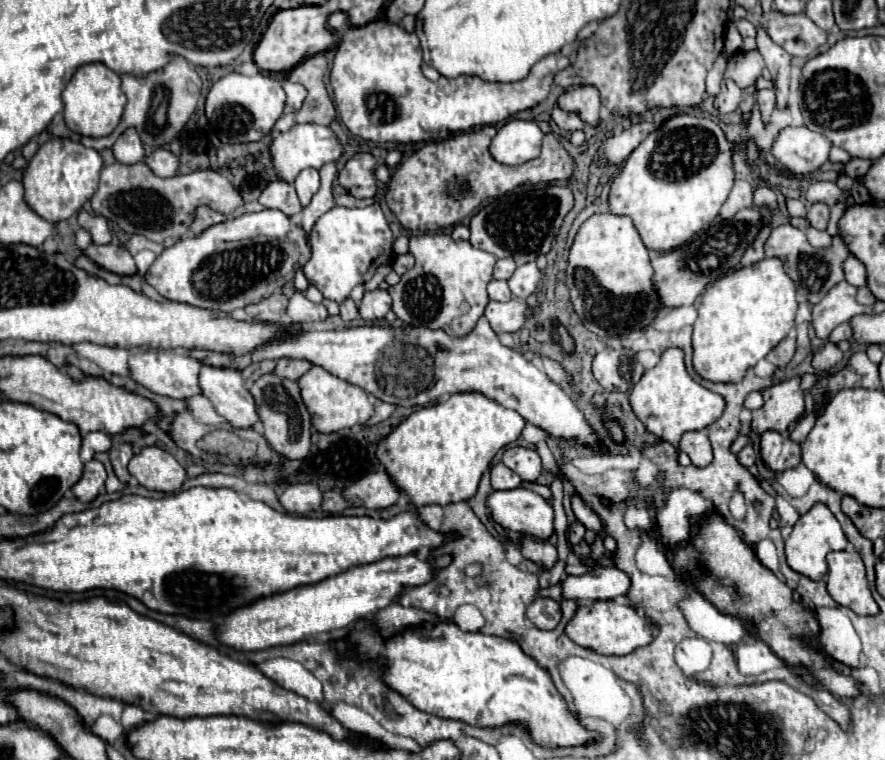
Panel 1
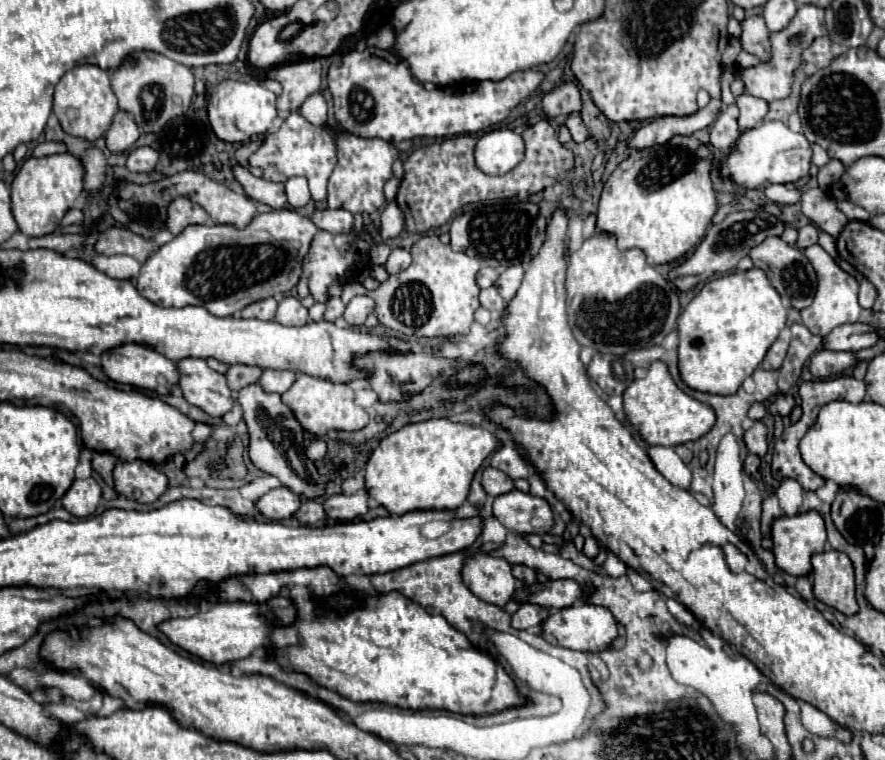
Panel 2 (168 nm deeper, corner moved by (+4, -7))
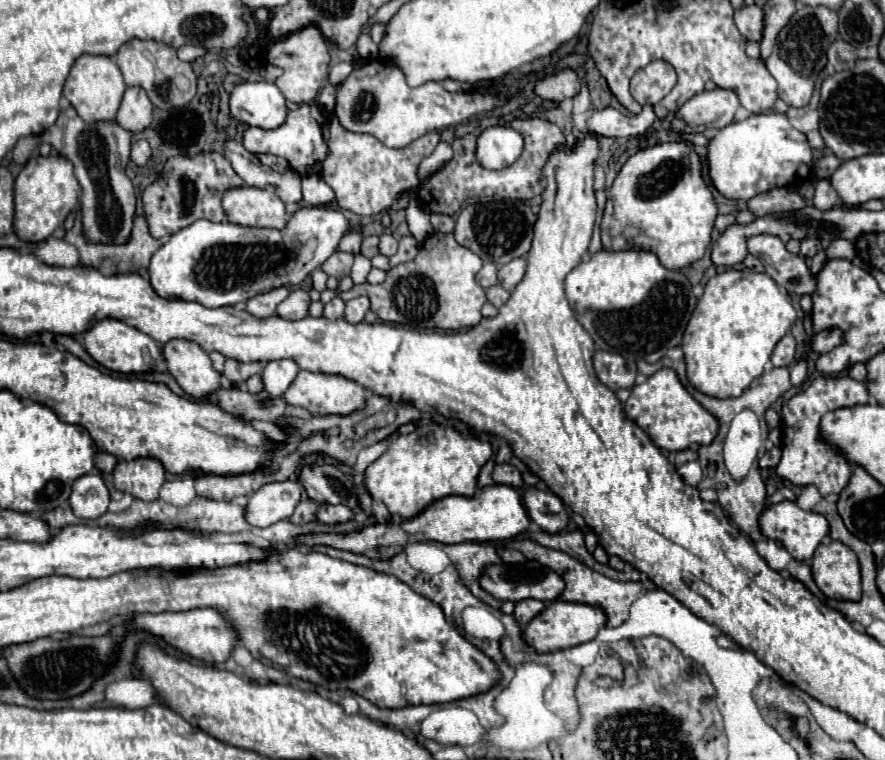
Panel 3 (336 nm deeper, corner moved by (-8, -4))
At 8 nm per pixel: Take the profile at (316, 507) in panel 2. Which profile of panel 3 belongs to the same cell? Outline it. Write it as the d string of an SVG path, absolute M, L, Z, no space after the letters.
M312 500L300 502L294 510L294 514L288 518L292 524L308 524L316 518L316 504Z

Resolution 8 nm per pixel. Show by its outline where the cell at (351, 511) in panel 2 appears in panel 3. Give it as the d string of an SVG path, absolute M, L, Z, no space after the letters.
M318 504L318 508L316 508L316 520L322 524L342 524L352 518L354 518L354 512L342 504L338 504L338 506Z

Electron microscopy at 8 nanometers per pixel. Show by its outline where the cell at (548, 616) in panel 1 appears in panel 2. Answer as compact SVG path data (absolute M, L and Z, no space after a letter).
M524 603L520 605L520 609L512 615L512 627L514 629L530 629L530 627L538 627L544 623L544 619L548 619L550 611L546 607L540 605L532 605L532 603Z

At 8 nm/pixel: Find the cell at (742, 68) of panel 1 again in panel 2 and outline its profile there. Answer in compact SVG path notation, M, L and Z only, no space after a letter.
M802 5L796 13L796 17L790 21L790 25L786 29L782 29L780 33L774 33L772 39L772 57L768 63L764 65L756 65L756 67L748 67L742 69L742 83L746 87L748 95L760 97L764 101L774 101L774 99L782 99L790 93L790 85L792 85L792 77L794 77L794 69L802 63L802 51L816 39L826 35L826 27L824 27L824 9L816 7L816 5Z

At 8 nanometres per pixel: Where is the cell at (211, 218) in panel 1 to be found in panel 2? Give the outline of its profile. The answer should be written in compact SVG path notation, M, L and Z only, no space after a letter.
M176 197L168 207L166 229L172 231L174 235L178 235L188 225L206 225L208 221L210 221L210 217L200 205L192 203L186 197Z

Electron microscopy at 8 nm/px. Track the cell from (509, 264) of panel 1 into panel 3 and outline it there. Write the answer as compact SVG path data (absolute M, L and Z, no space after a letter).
M492 262L484 264L482 270L476 274L476 282L482 286L482 288L490 288L498 282L498 276L496 276L496 266Z

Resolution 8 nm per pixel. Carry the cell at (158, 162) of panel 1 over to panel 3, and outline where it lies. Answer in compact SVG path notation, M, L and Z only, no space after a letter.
M136 140L132 144L132 150L130 150L130 160L136 164L136 166L144 166L150 158L152 150L150 150L150 144L146 140Z

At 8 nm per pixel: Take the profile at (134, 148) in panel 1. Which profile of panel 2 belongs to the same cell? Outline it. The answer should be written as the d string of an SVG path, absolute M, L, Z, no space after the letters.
M118 111L106 133L106 147L110 149L110 153L122 155L134 147L138 137L140 137L140 131L138 131L134 119L128 113Z

